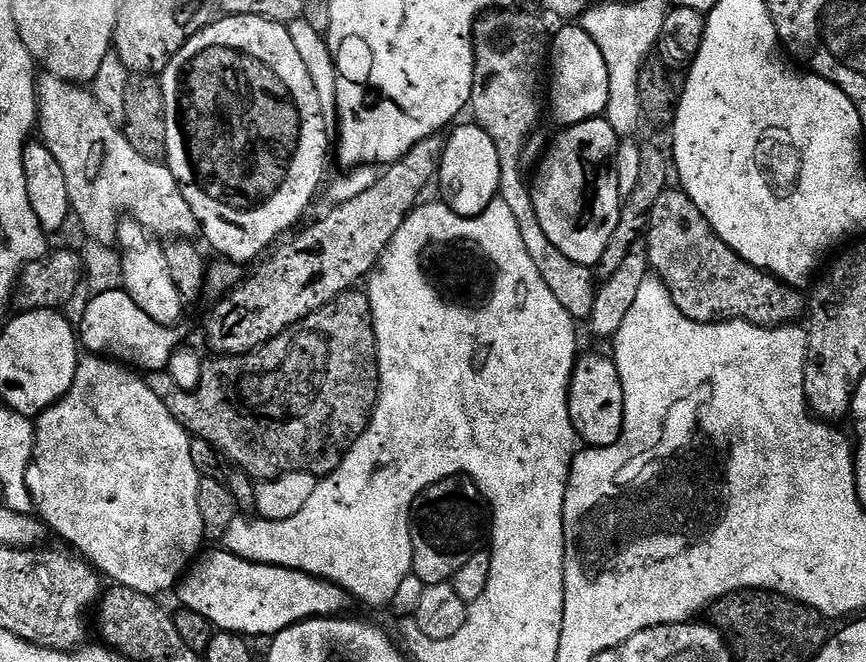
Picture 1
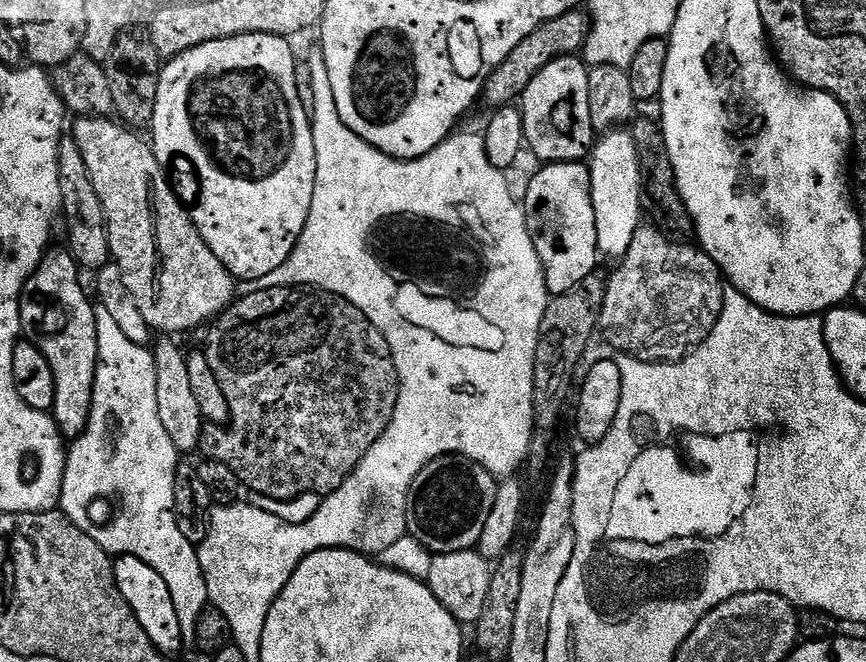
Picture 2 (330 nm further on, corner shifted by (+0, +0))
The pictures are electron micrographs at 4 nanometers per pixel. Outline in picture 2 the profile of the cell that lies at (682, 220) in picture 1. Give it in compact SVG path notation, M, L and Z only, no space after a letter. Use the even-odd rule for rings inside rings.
M642 226L630 242L630 250L619 257L616 273L607 277L608 289L600 311L599 331L617 353L651 364L676 364L698 347L714 330L724 305L725 277L719 266L692 242L681 242L655 226Z

